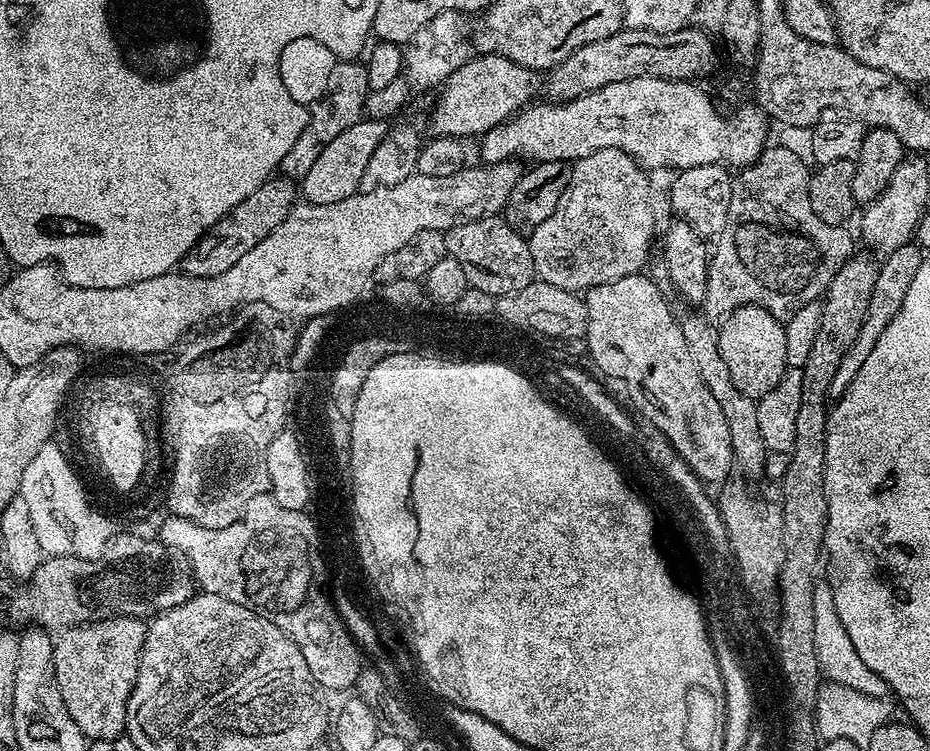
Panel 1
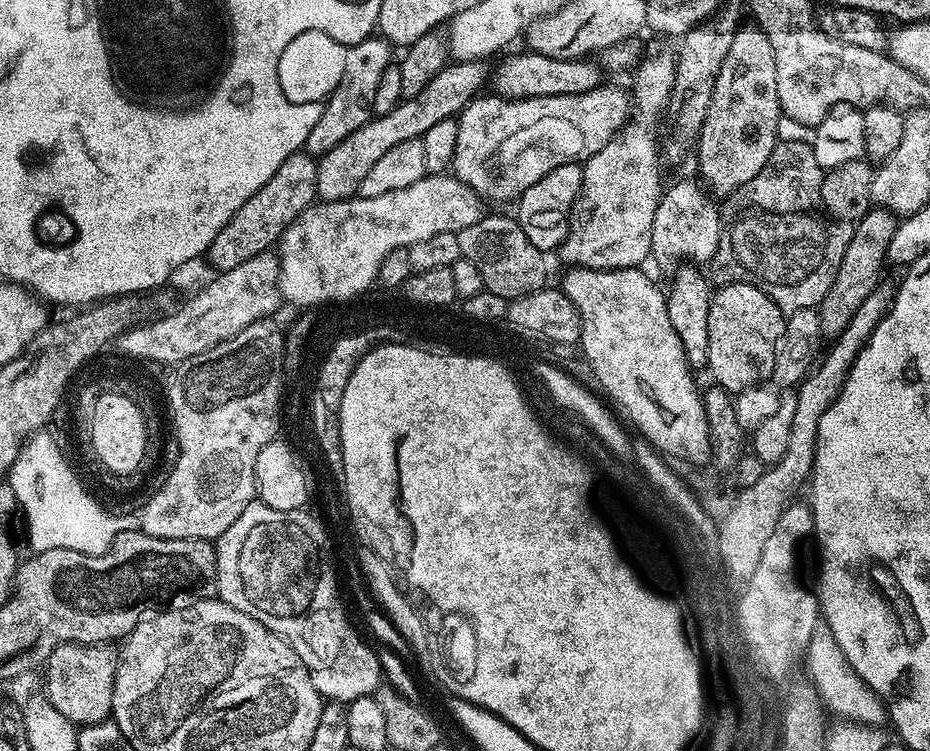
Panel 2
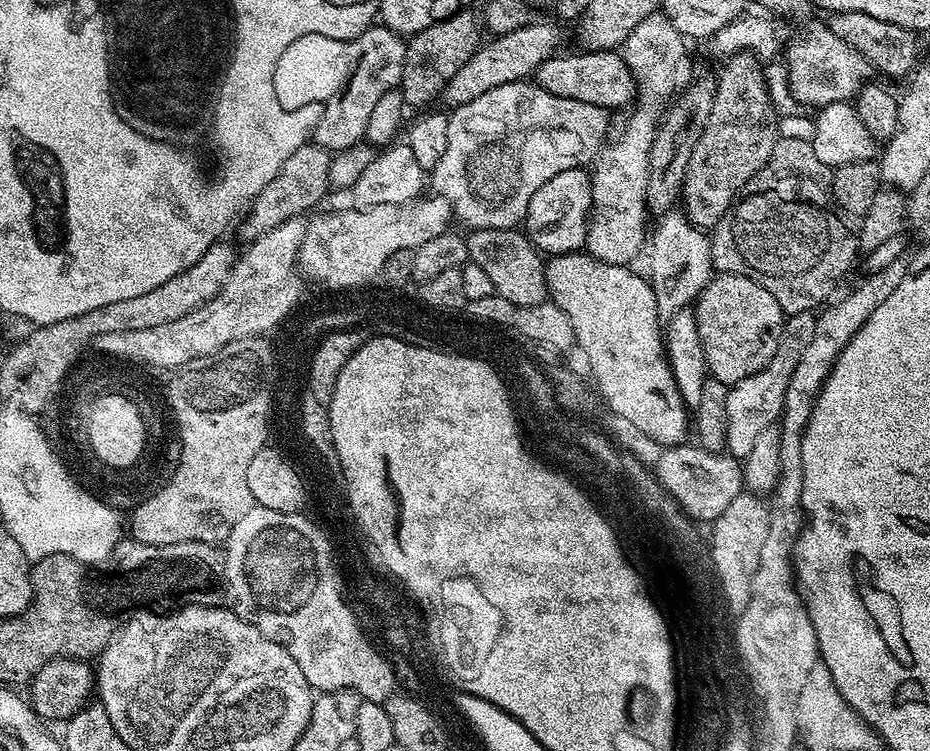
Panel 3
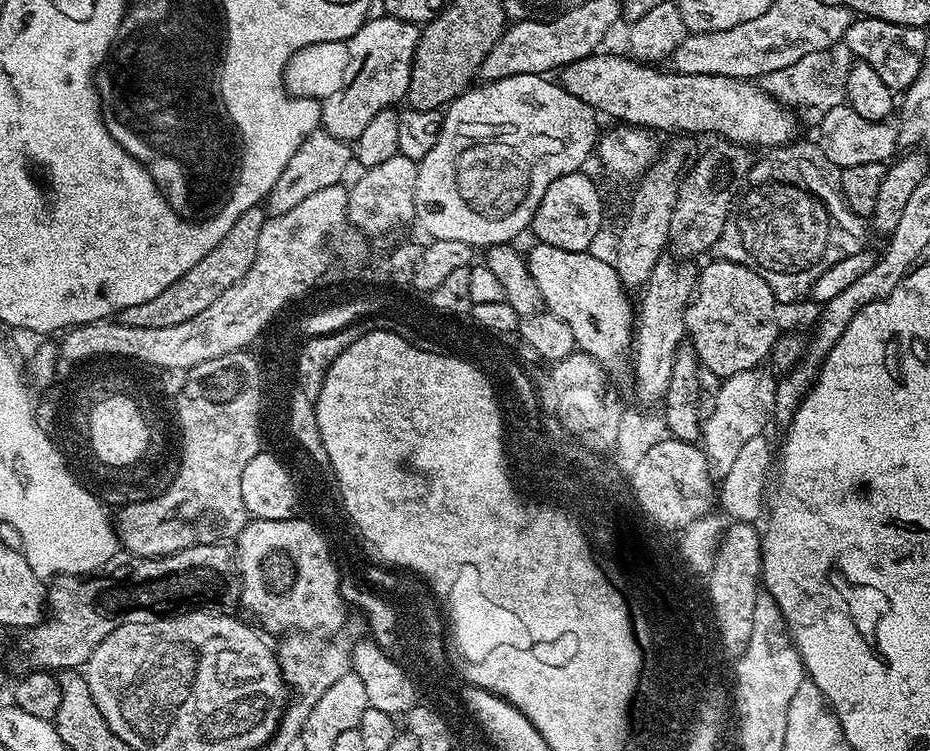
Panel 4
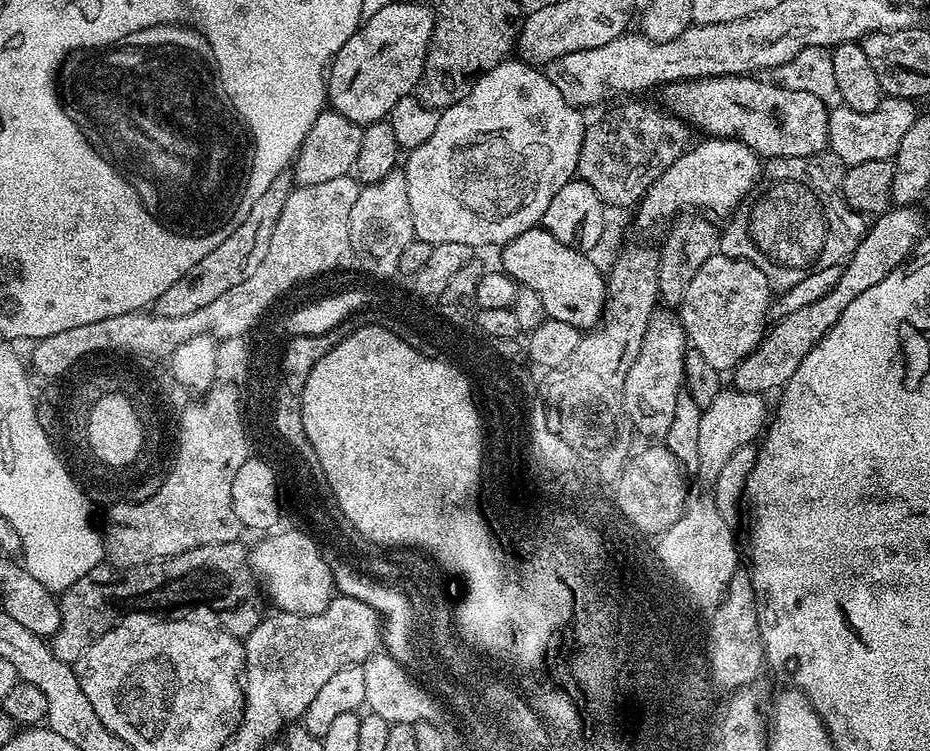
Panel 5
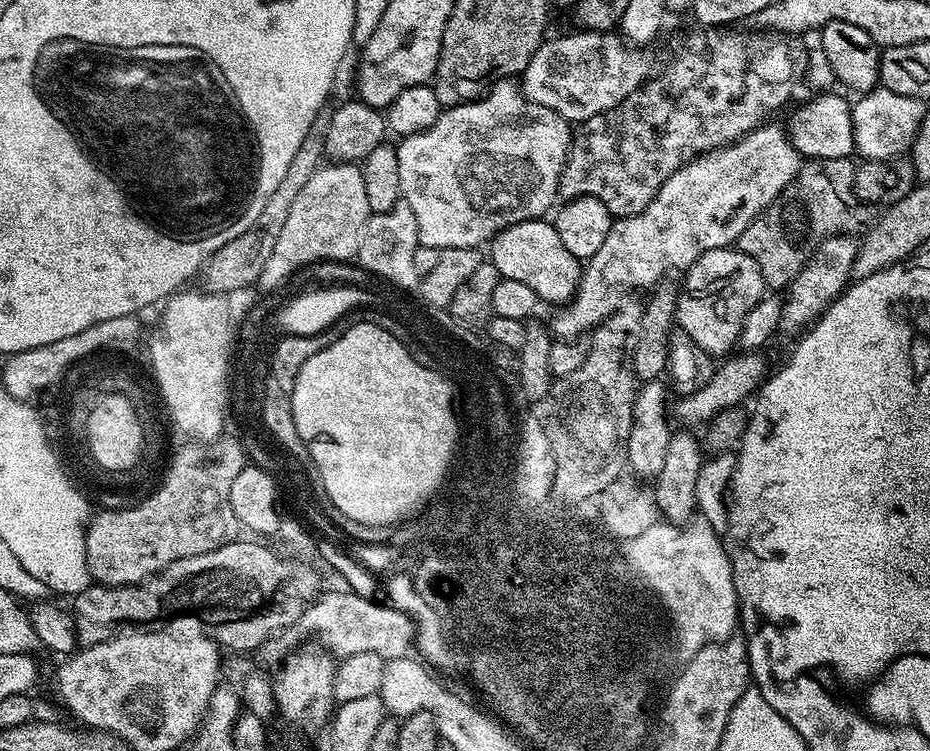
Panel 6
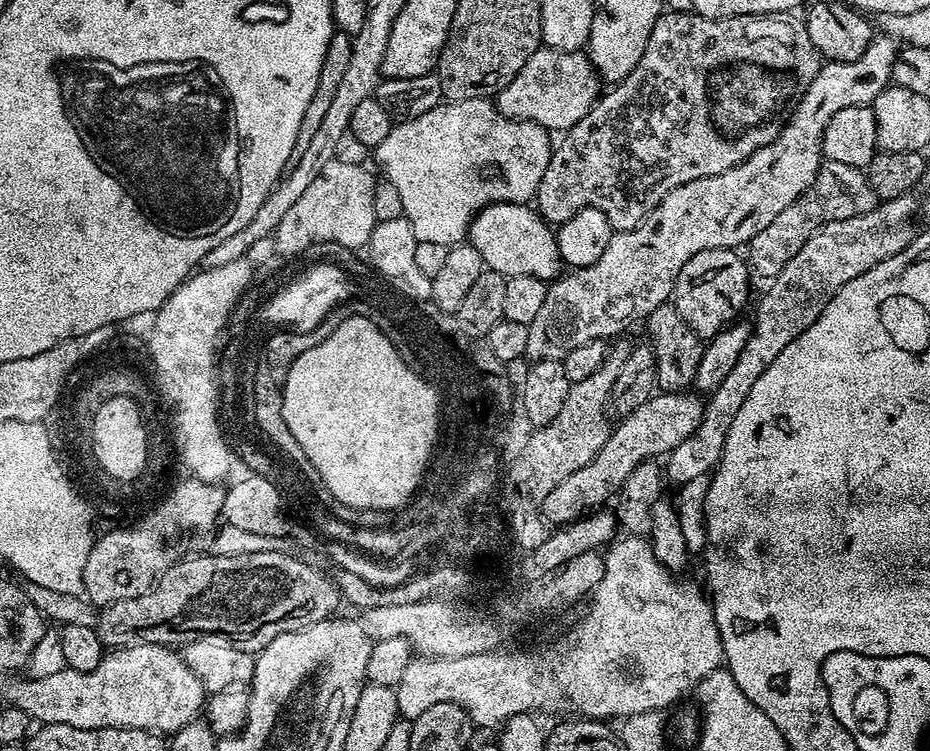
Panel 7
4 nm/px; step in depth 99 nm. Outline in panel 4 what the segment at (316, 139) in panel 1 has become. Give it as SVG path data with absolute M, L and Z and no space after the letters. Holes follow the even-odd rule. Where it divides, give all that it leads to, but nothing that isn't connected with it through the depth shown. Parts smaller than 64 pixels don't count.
M397 16L367 19L347 41L349 68L342 87L322 100L320 123L334 138L354 142L366 130L378 110L399 105L408 95L410 74L421 29Z

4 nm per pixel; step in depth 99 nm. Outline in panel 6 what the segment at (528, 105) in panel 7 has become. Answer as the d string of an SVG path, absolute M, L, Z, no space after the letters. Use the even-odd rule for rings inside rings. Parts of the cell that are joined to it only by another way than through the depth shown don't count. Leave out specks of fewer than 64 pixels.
M575 30L569 36L545 39L522 74L524 95L554 110L564 120L583 122L618 106L653 75L645 49L629 46L615 31Z

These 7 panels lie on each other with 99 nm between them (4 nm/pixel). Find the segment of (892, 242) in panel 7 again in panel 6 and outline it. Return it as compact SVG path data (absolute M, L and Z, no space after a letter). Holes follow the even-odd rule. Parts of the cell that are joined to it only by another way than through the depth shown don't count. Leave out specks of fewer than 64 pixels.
M855 235L828 236L818 245L804 269L794 277L783 293L779 331L796 332L807 329L824 312L824 309L848 287L853 279L852 267L858 240ZM800 328L800 329L799 329Z

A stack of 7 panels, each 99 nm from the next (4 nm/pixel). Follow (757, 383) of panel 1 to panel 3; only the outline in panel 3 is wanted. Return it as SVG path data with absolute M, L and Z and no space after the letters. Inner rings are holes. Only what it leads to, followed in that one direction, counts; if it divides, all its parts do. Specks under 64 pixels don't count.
M713 275L694 304L698 322L698 338L706 350L711 376L726 385L742 382L750 374L763 372L780 345L786 314L778 306L774 294L757 280L745 276Z

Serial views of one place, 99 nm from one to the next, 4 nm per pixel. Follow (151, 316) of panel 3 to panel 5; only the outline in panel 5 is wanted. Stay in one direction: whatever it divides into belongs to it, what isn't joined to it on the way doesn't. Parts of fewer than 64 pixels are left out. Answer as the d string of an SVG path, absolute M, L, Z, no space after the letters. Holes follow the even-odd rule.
M288 170L280 172L278 178L270 182L270 190L266 190L266 194L261 194L258 202L250 206L250 214L242 222L242 226L238 226L238 230L234 230L230 238L218 242L218 246L210 250L210 254L206 254L206 258L202 258L198 266L190 266L190 270L186 270L186 274L182 274L178 282L172 283L156 299L155 315L162 318L186 318L186 314L194 314L194 310L202 310L202 306L210 306L210 302L226 294L226 290L246 282L246 278L250 278L254 270L262 266L262 258L266 258L266 249L270 246L270 234L274 234L274 226L282 215L282 206L286 206L288 193L293 187L293 173Z

